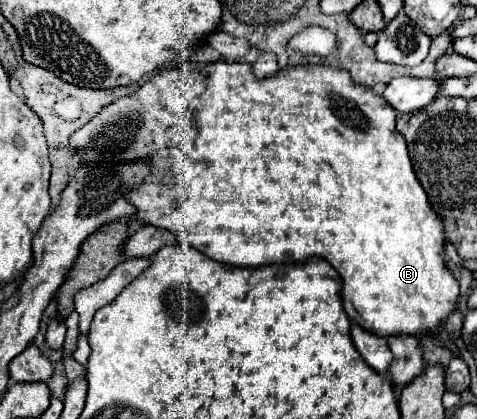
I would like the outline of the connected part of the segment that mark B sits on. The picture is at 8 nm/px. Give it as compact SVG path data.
M213 62L211 66L199 70L193 66L177 66L173 70L159 72L153 80L145 82L131 96L119 98L117 102L103 108L89 124L77 130L71 136L73 148L83 148L83 164L99 164L103 156L109 156L111 162L133 162L139 156L153 162L153 174L141 186L141 190L129 192L129 202L139 210L135 220L153 224L157 228L167 228L179 236L187 246L203 252L205 256L231 264L231 266L267 266L277 262L305 264L311 258L325 258L343 278L343 308L347 316L357 322L361 328L377 334L379 338L391 336L437 336L443 330L443 322L455 312L459 298L459 282L445 264L445 222L439 214L433 214L429 198L419 184L415 170L411 166L407 144L395 130L397 112L373 90L355 86L349 72L331 66L297 66L279 70L271 78L255 78L249 64L231 64L231 62Z

